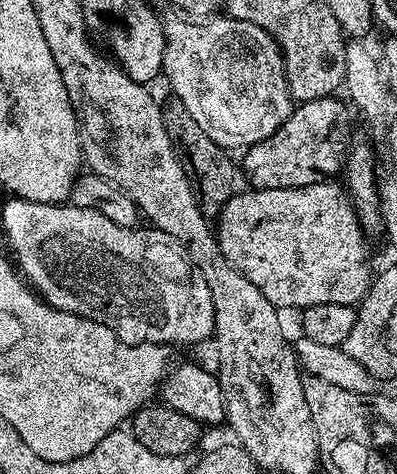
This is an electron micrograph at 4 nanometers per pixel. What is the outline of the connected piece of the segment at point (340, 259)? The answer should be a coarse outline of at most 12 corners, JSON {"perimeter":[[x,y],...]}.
{"perimeter":[[326,181],[245,189],[223,257],[273,307],[353,307],[367,232]]}

